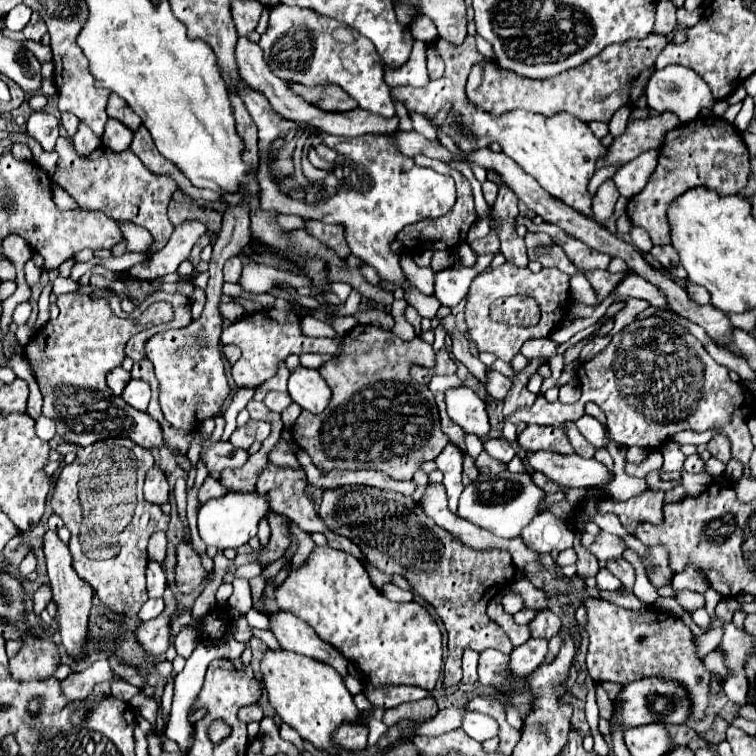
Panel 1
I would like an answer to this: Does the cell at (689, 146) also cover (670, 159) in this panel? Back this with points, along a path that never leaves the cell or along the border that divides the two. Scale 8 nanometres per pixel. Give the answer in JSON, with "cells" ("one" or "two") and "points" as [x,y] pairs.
{"cells":"one","points":[[679,151]]}

